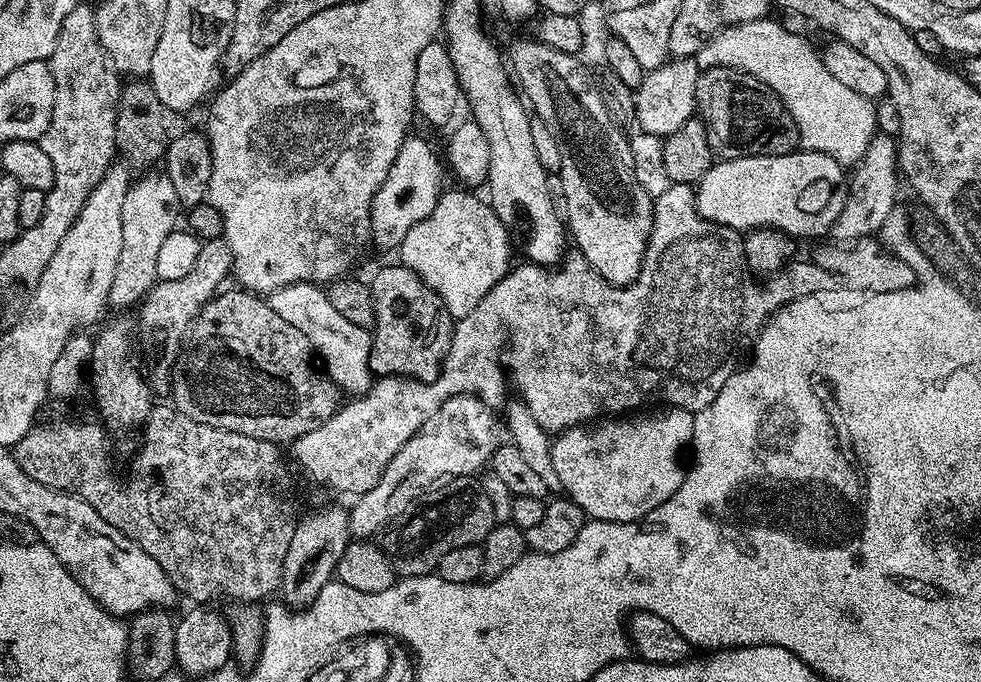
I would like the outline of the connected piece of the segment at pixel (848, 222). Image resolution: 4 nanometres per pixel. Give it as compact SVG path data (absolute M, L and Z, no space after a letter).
M883 134L873 136L870 146L866 146L866 154L855 165L853 172L856 173L853 176L851 173L848 197L842 206L842 214L832 223L830 229L831 239L836 242L855 242L863 236L875 237L886 218L890 218L897 207L896 191L900 184L902 188L902 180L898 175L897 141Z

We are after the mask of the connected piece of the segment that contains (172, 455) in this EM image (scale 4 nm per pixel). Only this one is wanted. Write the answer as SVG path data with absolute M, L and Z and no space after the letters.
M165 402L161 408L160 405L153 407L147 420L144 421L142 425L144 437L140 440L140 449L137 450L136 457L133 458L132 465L129 466L128 473L125 474L123 480L112 469L112 456L108 453L109 433L103 423L95 423L64 424L61 428L33 426L14 446L18 466L22 466L22 470L26 470L26 474L30 474L30 478L34 478L34 482L42 482L42 486L50 486L50 490L62 490L66 494L74 494L78 498L82 498L82 502L90 502L90 506L94 506L94 510L98 510L98 514L102 514L102 518L106 518L106 522L110 522L110 526L122 530L122 534L126 534L134 542L138 542L138 546L142 546L142 550L146 550L146 554L150 554L150 558L154 558L154 562L158 562L158 566L162 566L162 570L166 570L170 582L181 597L189 596L192 602L210 602L212 601L210 599L219 592L229 592L236 602L260 602L256 600L265 599L264 601L267 601L269 599L267 596L272 591L275 593L279 589L282 582L282 570L286 562L287 547L290 546L290 539L294 536L298 523L298 511L296 512L292 476L287 466L284 465L283 458L280 457L281 449L277 445L271 444L268 440L250 438L246 434L238 434L230 430L206 426L202 422L194 422L194 418L186 418L186 414L179 412L171 403Z

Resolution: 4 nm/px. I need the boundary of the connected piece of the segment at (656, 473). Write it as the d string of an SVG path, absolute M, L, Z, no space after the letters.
M671 406L663 409L665 412L644 412L639 414L624 414L619 418L600 418L595 422L587 424L577 424L575 428L565 428L552 441L552 457L554 458L554 472L558 474L558 482L563 495L567 499L573 500L578 506L582 506L585 517L594 520L609 520L610 522L634 522L641 520L650 510L662 506L682 486L684 473L686 471L686 453L689 451L692 435L694 434L694 416L684 408L673 408Z

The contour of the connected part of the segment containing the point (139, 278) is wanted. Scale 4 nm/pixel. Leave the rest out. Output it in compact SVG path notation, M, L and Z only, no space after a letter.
M148 170L145 171L143 174L137 175L140 176L131 181L129 183L128 189L126 190L126 199L122 202L122 251L120 251L118 257L118 266L114 269L114 282L110 286L110 294L108 295L108 302L109 305L116 310L128 310L124 308L128 308L131 304L137 305L140 301L144 299L149 291L153 287L155 287L158 281L158 246L162 246L162 242L166 242L166 238L168 235L174 231L177 231L178 224L176 224L176 219L181 219L182 216L182 206L178 202L178 193L174 191L174 186L170 182L170 178L163 170Z

